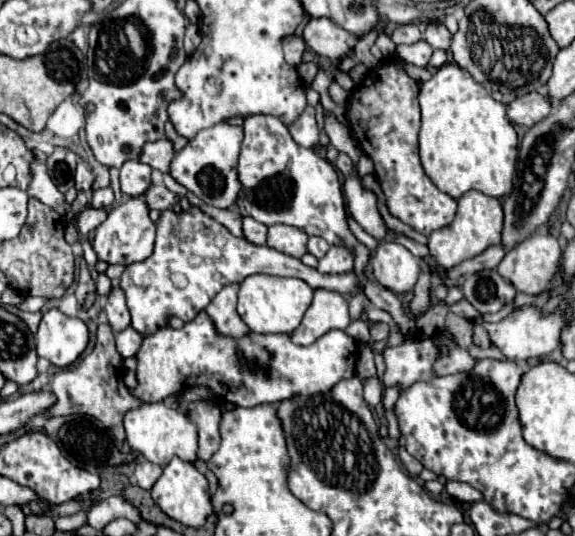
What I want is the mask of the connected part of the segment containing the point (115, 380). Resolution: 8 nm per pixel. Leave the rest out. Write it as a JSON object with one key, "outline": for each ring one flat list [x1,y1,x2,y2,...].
{"outline":[[99,325,97,329,97,343,89,355,85,355,77,365,71,365,67,369,61,369,53,375,49,381,51,393,57,397,57,401,43,413,47,419,57,415,69,415,69,413,81,413,91,415,99,419,105,427,112,429,112,435,116,441,124,441,126,438,123,426,123,413,127,409,133,409,135,405,141,405,137,397,131,397,129,389,123,385,123,357,115,349,115,335,111,327]]}

